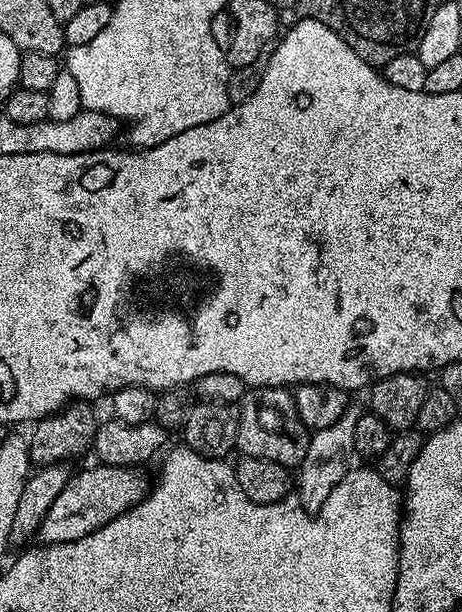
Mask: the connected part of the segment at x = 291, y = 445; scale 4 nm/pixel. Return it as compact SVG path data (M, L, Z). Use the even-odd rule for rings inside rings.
M286 386L251 387L245 392L239 408L237 441L235 446L240 456L261 457L265 461L277 461L288 469L298 468L309 449L312 432L295 411L295 396Z

